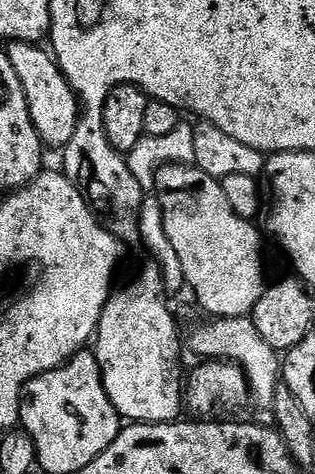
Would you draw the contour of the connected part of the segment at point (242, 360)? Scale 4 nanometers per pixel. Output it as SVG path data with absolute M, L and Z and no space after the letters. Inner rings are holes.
M242 316L232 319L212 319L196 328L188 339L189 349L206 361L225 361L242 368L249 383L250 400L253 406L264 411L271 410L276 389L281 380L282 359L257 332L253 318Z

